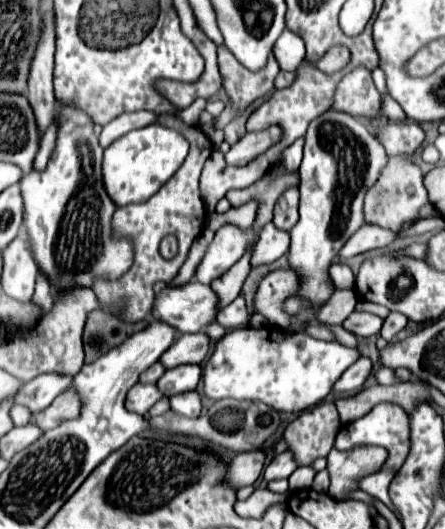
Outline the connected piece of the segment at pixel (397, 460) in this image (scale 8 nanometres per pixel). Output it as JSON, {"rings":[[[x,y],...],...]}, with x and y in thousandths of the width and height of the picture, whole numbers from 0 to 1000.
{"rings":[[[865,760],[865,764],[847,764],[838,767],[838,775],[829,783],[820,783],[816,790],[807,794],[793,794],[775,805],[762,809],[757,817],[757,828],[753,828],[753,847],[757,851],[784,851],[811,836],[838,836],[843,843],[861,843],[870,851],[870,870],[861,877],[861,885],[879,885],[879,888],[897,888],[915,866],[921,851],[921,807],[919,786],[910,775],[892,766],[879,764],[879,760]]]}

